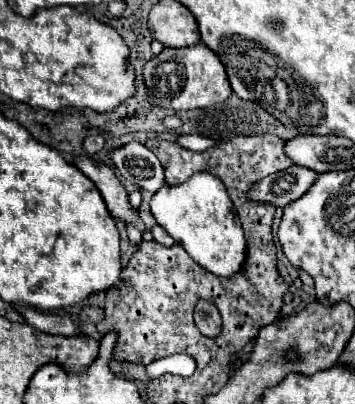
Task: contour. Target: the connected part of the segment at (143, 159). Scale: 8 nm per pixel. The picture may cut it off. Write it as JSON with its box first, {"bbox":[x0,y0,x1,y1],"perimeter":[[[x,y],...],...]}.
{"bbox":[110,142,164,192],"perimeter":[[[128,142],[110,150],[110,160],[118,174],[142,190],[156,192],[164,186],[164,170],[154,152],[142,142]]]}

